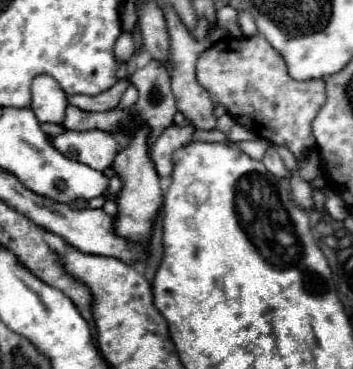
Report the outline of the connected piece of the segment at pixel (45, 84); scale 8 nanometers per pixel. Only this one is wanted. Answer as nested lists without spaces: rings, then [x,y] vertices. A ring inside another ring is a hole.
[[[37,75],[31,83],[31,109],[35,117],[43,123],[61,123],[65,115],[65,91],[49,75]]]

